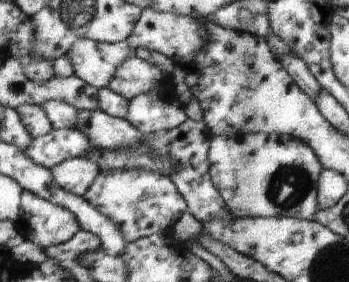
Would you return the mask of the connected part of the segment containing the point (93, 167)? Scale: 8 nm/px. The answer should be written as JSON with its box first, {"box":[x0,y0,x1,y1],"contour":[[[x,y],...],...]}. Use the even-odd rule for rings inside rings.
{"box":[50,156,101,197],"contour":[[[85,156],[64,160],[56,164],[50,171],[57,186],[75,196],[82,197],[101,172],[99,165]]]}

